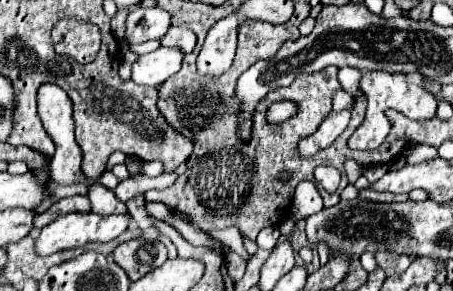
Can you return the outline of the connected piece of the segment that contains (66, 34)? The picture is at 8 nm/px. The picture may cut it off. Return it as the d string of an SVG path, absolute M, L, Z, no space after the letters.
M62 19L51 32L54 47L62 55L74 57L78 63L90 63L100 49L100 31L92 23L78 19Z

